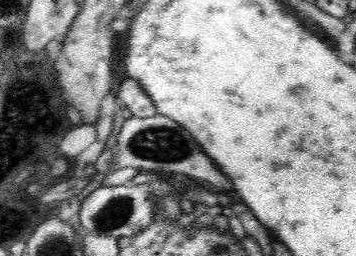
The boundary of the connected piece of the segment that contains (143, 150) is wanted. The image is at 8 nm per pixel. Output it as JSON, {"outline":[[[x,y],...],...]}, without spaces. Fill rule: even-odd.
{"outline":[[[157,114],[148,118],[133,116],[126,119],[116,140],[117,153],[113,156],[112,172],[120,168],[139,168],[158,173],[176,172],[188,175],[192,180],[204,183],[218,192],[231,190],[232,182],[217,169],[194,137],[183,126],[166,116]]]}

